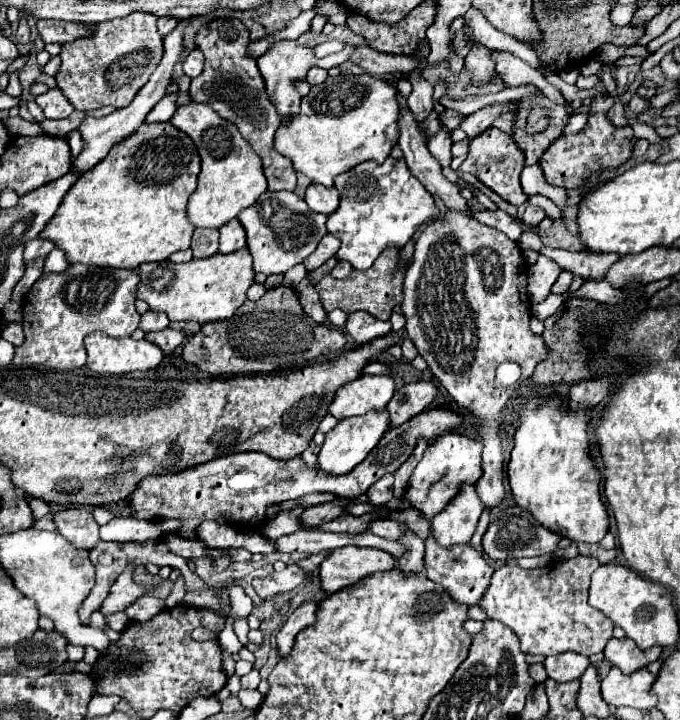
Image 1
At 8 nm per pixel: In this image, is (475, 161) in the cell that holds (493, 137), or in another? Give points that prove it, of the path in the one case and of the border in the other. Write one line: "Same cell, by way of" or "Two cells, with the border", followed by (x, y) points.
Same cell, by way of (483, 151)

